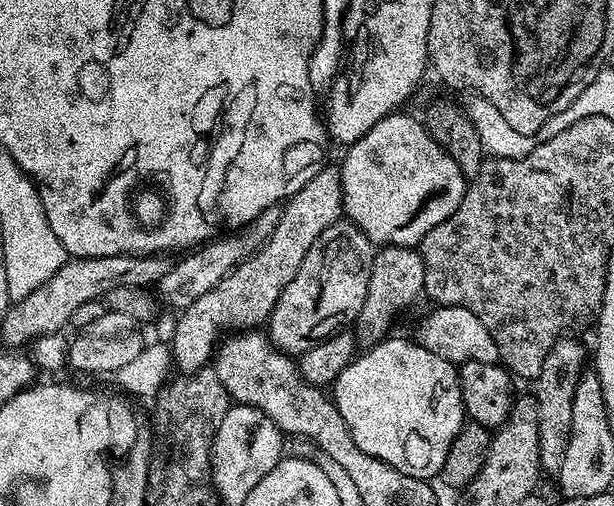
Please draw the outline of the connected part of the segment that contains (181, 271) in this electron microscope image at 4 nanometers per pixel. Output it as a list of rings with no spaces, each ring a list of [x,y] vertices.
[[[278,206],[265,209],[265,213],[256,217],[242,233],[230,234],[233,236],[229,239],[221,237],[216,241],[209,241],[198,249],[184,254],[180,258],[184,258],[180,263],[172,262],[169,273],[165,273],[165,277],[161,277],[161,281],[157,284],[157,298],[160,304],[167,306],[168,303],[171,307],[182,309],[193,305],[193,301],[197,301],[197,297],[201,297],[201,293],[209,293],[209,289],[213,289],[235,267],[241,265],[263,246],[277,228],[280,212]]]

